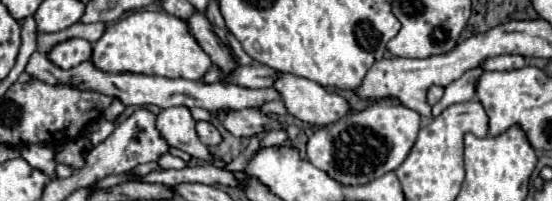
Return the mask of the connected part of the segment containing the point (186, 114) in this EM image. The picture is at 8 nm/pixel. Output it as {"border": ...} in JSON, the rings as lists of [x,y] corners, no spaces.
{"border":[[[173,106],[173,108],[161,110],[157,116],[157,130],[169,146],[175,146],[175,148],[191,154],[193,158],[209,162],[211,166],[217,166],[221,170],[227,168],[227,162],[215,158],[209,152],[209,148],[205,144],[201,144],[201,140],[197,138],[195,120],[191,118],[189,108]]]}

